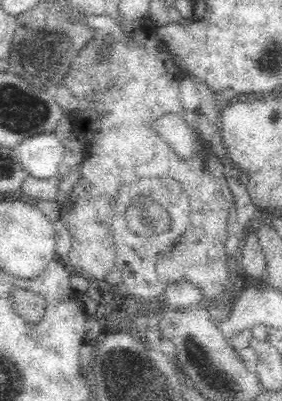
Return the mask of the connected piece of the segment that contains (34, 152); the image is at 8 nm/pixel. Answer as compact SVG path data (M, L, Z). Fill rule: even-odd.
M54 132L24 138L12 151L26 174L46 180L58 176L64 145Z

